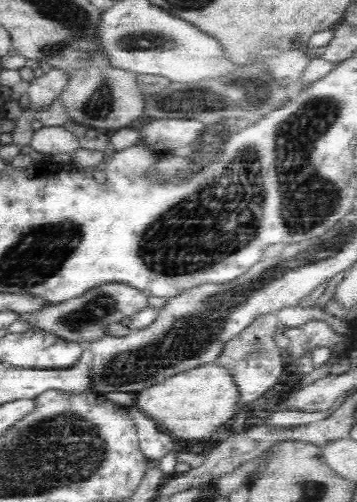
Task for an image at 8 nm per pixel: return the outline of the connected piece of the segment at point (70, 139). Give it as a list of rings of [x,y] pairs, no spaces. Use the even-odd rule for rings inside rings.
[[[45,126],[34,132],[30,142],[33,150],[45,154],[72,154],[80,147],[75,134],[61,126]]]

